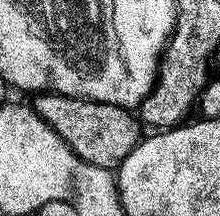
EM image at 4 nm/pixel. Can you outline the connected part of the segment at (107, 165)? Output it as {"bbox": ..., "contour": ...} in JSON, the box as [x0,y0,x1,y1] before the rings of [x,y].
{"bbox":[32,92,144,170],"contour":[[[42,92],[32,102],[32,108],[86,163],[105,170],[116,170],[132,148],[136,148],[144,130],[139,119],[127,107],[93,102],[90,98],[73,98],[67,94]]]}

